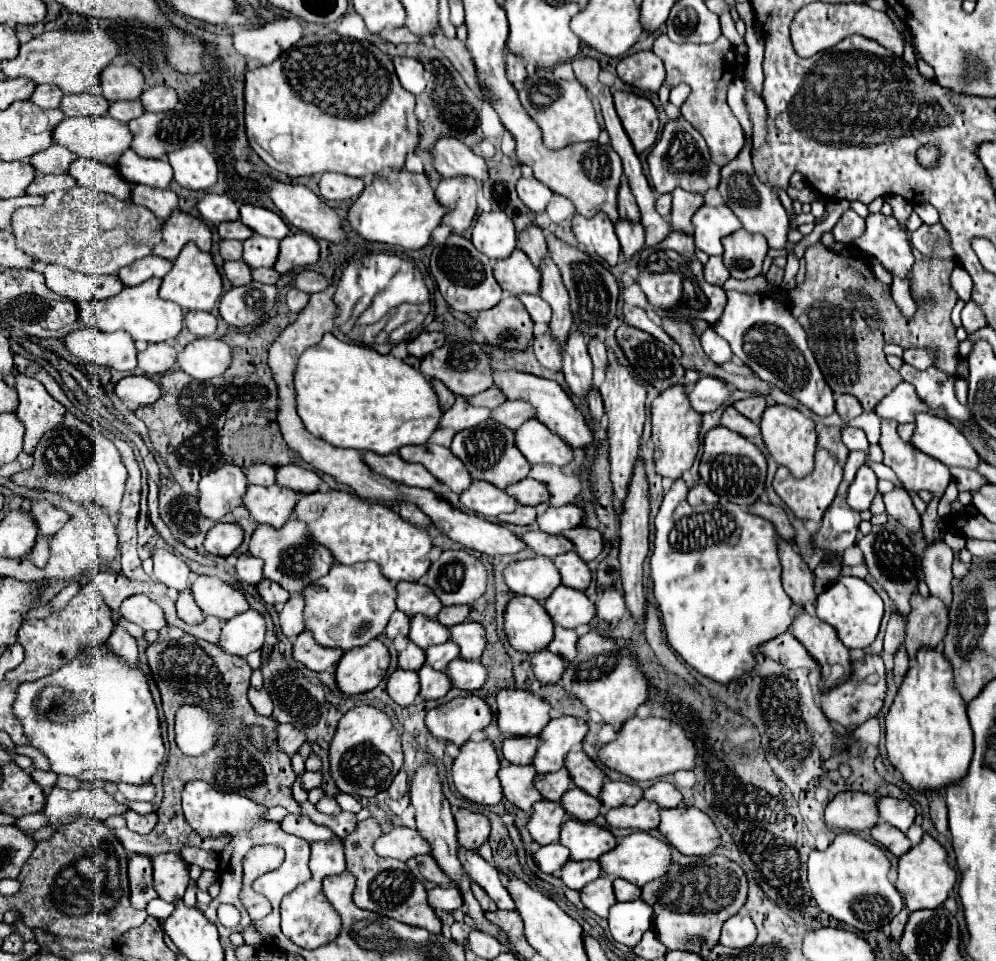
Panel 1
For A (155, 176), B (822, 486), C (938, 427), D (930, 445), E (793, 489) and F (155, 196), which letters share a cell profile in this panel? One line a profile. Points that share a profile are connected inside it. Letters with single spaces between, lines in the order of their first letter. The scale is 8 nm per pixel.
A
B E
C D
F

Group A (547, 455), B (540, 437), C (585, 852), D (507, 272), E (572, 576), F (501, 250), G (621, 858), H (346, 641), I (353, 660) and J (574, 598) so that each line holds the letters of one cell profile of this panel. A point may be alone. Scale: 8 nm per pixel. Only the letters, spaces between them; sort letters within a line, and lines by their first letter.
A B
C
D
E
F
G
H
I
J

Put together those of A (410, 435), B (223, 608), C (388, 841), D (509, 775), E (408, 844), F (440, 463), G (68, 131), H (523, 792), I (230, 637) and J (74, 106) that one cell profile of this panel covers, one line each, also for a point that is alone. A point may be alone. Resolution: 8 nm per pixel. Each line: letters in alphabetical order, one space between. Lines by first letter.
A
B
C E
D H
F
G
I
J

